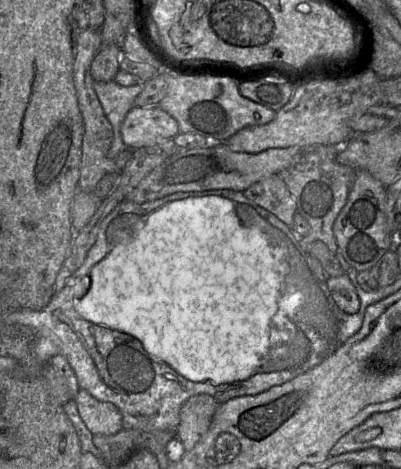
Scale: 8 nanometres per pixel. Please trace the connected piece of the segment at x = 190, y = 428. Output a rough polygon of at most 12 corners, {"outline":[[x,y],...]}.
{"outline":[[208,394],[183,403],[177,436],[184,451],[205,436],[220,405]]}

